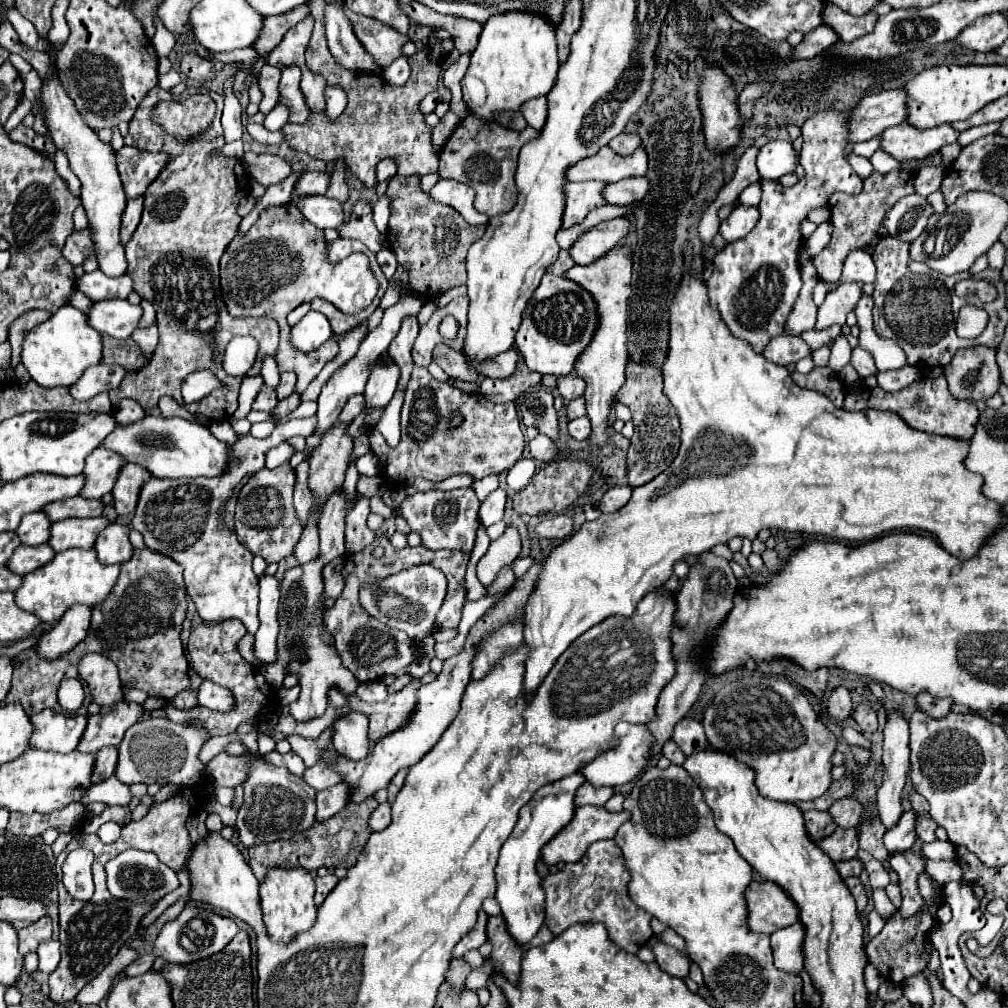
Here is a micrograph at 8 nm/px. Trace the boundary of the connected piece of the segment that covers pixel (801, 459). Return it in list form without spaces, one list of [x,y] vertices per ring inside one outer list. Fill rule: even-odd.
[[[685,272],[685,276],[681,278],[681,284],[677,286],[677,296],[673,298],[673,306],[671,306],[671,312],[669,312],[669,352],[667,352],[665,366],[663,366],[663,380],[665,380],[663,394],[675,406],[679,422],[681,422],[681,448],[679,448],[679,454],[673,460],[673,464],[665,472],[661,472],[657,478],[653,478],[649,484],[633,488],[633,496],[625,504],[625,508],[621,508],[621,510],[617,510],[613,514],[601,514],[593,522],[585,522],[569,538],[559,542],[551,550],[551,554],[547,556],[547,560],[543,564],[543,570],[539,572],[539,578],[535,582],[535,590],[531,592],[531,596],[527,600],[527,608],[525,608],[525,622],[529,622],[527,616],[531,618],[535,602],[539,602],[541,610],[543,610],[543,622],[541,622],[543,644],[541,646],[531,644],[533,635],[531,630],[529,630],[529,626],[524,628],[523,632],[523,641],[529,646],[529,658],[527,658],[527,664],[525,664],[525,668],[527,668],[525,670],[525,688],[531,690],[531,692],[537,688],[537,684],[541,684],[541,680],[547,676],[547,672],[551,670],[555,660],[567,650],[567,646],[575,638],[579,638],[591,626],[603,622],[609,616],[617,616],[619,614],[619,616],[629,618],[631,612],[635,610],[637,602],[647,592],[651,592],[655,588],[661,588],[671,578],[671,568],[673,568],[673,564],[677,560],[683,560],[683,556],[687,556],[687,554],[699,556],[699,554],[711,550],[717,544],[727,544],[735,536],[755,540],[757,532],[761,528],[779,528],[779,530],[791,530],[791,532],[807,532],[807,534],[831,536],[831,538],[847,540],[847,542],[869,542],[875,536],[879,536],[883,532],[889,532],[889,530],[921,528],[921,530],[933,532],[949,554],[961,556],[961,558],[971,558],[981,548],[981,544],[997,530],[997,526],[1003,524],[1003,516],[999,512],[1001,506],[997,502],[993,502],[993,500],[987,500],[983,496],[983,492],[981,492],[981,484],[983,484],[981,476],[969,472],[963,466],[963,460],[965,460],[965,456],[969,452],[969,442],[967,440],[953,440],[953,438],[945,438],[945,436],[929,436],[925,432],[917,432],[913,428],[907,428],[907,424],[903,424],[903,420],[899,416],[895,416],[893,412],[881,412],[881,410],[847,412],[847,410],[839,410],[825,396],[821,396],[821,392],[799,388],[797,384],[793,384],[791,372],[787,368],[765,360],[761,354],[753,352],[753,348],[747,342],[743,342],[739,338],[733,338],[729,334],[729,328],[723,324],[717,308],[711,306],[711,302],[709,302],[707,286],[703,282],[703,276],[695,274],[695,272]]]

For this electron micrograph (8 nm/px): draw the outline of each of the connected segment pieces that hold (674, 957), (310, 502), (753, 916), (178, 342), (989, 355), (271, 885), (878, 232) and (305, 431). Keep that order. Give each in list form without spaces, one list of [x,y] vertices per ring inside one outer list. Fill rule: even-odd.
[[[657,942],[653,946],[653,954],[655,954],[655,962],[661,966],[661,970],[665,970],[671,976],[677,978],[685,978],[689,974],[689,958],[687,954],[679,952],[677,948],[665,944],[665,942]]]
[[[309,460],[303,461],[295,468],[297,472],[297,484],[295,484],[295,510],[297,516],[301,518],[301,524],[307,524],[309,512],[315,510],[315,496],[311,494],[308,487],[308,474],[309,474]]]
[[[753,880],[745,890],[747,924],[751,932],[773,934],[779,928],[797,922],[797,906],[777,884],[765,880]]]
[[[155,86],[139,104],[129,124],[129,134],[125,136],[127,146],[169,154],[169,164],[143,196],[145,204],[141,224],[125,246],[129,262],[127,274],[135,282],[135,292],[149,300],[157,310],[159,346],[147,368],[129,372],[119,388],[109,392],[109,398],[113,404],[117,404],[121,398],[133,398],[143,406],[143,410],[151,410],[157,406],[157,400],[167,394],[191,414],[201,412],[211,422],[221,422],[231,418],[237,410],[241,386],[241,378],[227,376],[223,370],[227,342],[243,334],[259,340],[259,366],[247,374],[253,376],[255,372],[257,376],[261,372],[261,360],[277,354],[279,326],[275,320],[267,318],[237,320],[229,316],[221,296],[219,258],[237,234],[241,222],[237,204],[248,193],[248,177],[243,164],[235,158],[209,158],[209,150],[223,146],[223,132],[215,132],[215,118],[209,132],[201,132],[199,138],[179,142],[175,136],[167,134],[157,122],[153,122],[153,108],[163,100],[179,100],[179,96]],[[195,370],[211,370],[229,386],[229,390],[209,394],[193,404],[185,404],[181,398],[181,382]]]
[[[985,346],[959,350],[951,364],[943,368],[943,374],[949,382],[949,392],[955,398],[971,402],[983,402],[993,396],[1001,384],[995,350]]]
[[[303,868],[269,870],[269,874],[265,876],[265,880],[259,886],[259,896],[261,896],[263,922],[265,922],[265,928],[267,928],[267,934],[271,940],[275,940],[279,944],[289,944],[301,932],[313,928],[315,918],[317,918],[317,906],[313,902],[313,894],[315,894],[315,882],[307,870],[303,870]]]
[[[893,170],[889,174],[879,174],[873,172],[865,182],[863,182],[863,192],[857,196],[849,196],[849,194],[841,194],[835,192],[829,200],[829,208],[831,208],[831,222],[833,222],[833,234],[829,244],[825,246],[825,250],[813,260],[813,264],[817,266],[817,274],[821,280],[825,282],[837,282],[841,278],[841,268],[845,262],[845,256],[853,250],[869,250],[875,248],[877,240],[885,238],[889,232],[883,226],[883,216],[891,210],[891,206],[901,200],[907,194],[913,194],[913,174],[907,170]]]
[[[317,416],[293,418],[279,422],[273,434],[265,440],[253,436],[241,436],[233,444],[233,466],[215,478],[149,478],[145,480],[139,502],[133,516],[133,528],[145,538],[145,546],[171,556],[185,568],[187,594],[195,602],[199,616],[205,622],[221,622],[237,618],[245,624],[247,632],[255,634],[259,628],[257,606],[259,606],[259,578],[251,568],[253,554],[239,544],[235,532],[221,522],[221,506],[229,502],[235,486],[265,466],[265,452],[279,446],[291,436],[311,436],[317,430]]]

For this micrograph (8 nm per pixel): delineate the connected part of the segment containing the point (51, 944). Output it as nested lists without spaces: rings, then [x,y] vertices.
[[[49,940],[49,942],[43,942],[37,950],[39,954],[39,970],[45,972],[45,974],[51,974],[59,960],[61,960],[61,954],[59,954],[59,942],[57,940]]]

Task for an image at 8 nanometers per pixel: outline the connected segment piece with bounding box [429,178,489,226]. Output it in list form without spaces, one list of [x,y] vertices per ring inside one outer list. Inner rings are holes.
[[[439,180],[431,190],[429,190],[431,200],[447,204],[451,208],[455,208],[471,226],[479,226],[479,224],[487,224],[487,216],[479,214],[473,206],[473,198],[475,192],[471,186],[457,182],[457,180]]]

